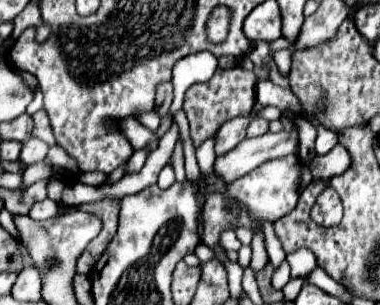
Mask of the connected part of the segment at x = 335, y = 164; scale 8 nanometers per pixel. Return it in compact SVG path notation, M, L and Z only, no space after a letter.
M338 143L330 153L314 157L310 169L312 169L314 179L330 179L334 175L344 173L350 165L352 165L350 153Z

